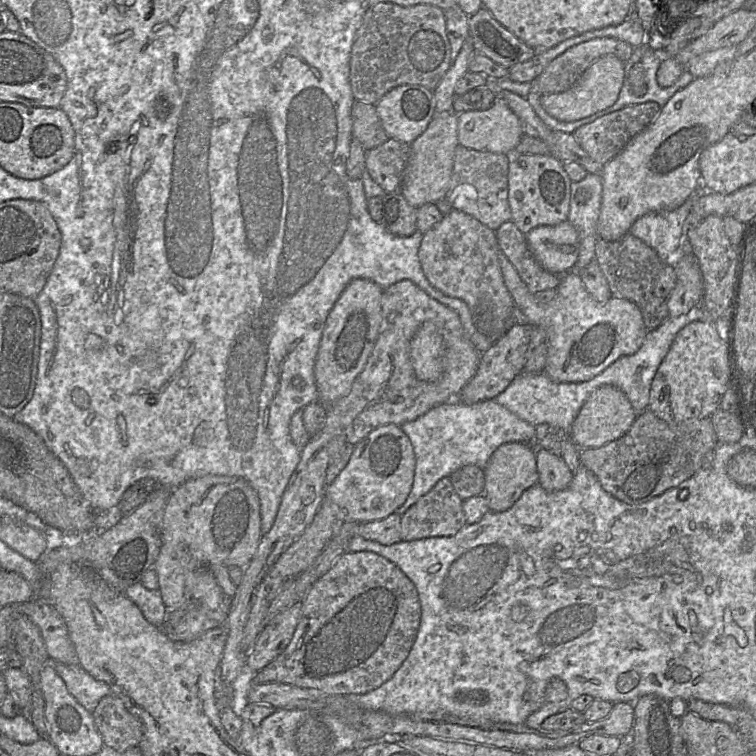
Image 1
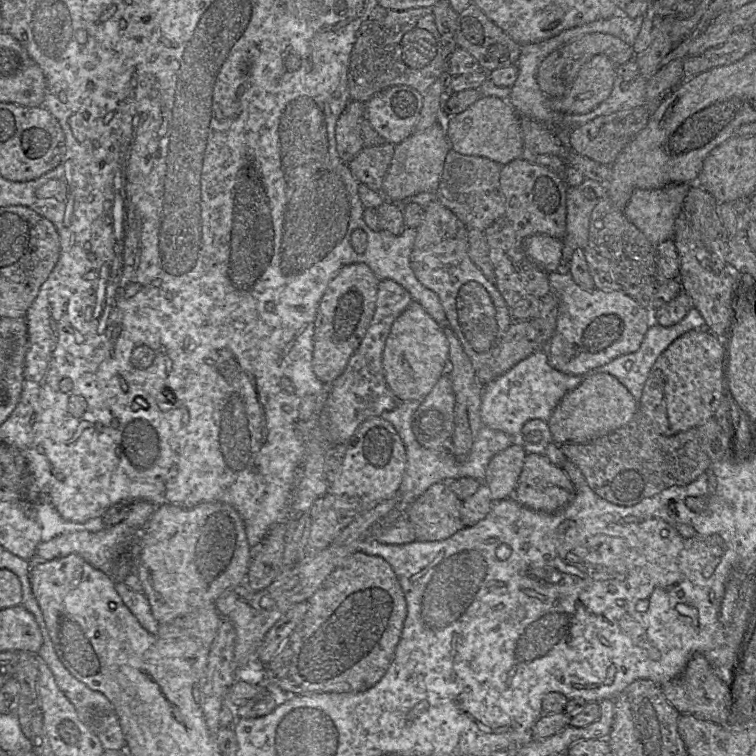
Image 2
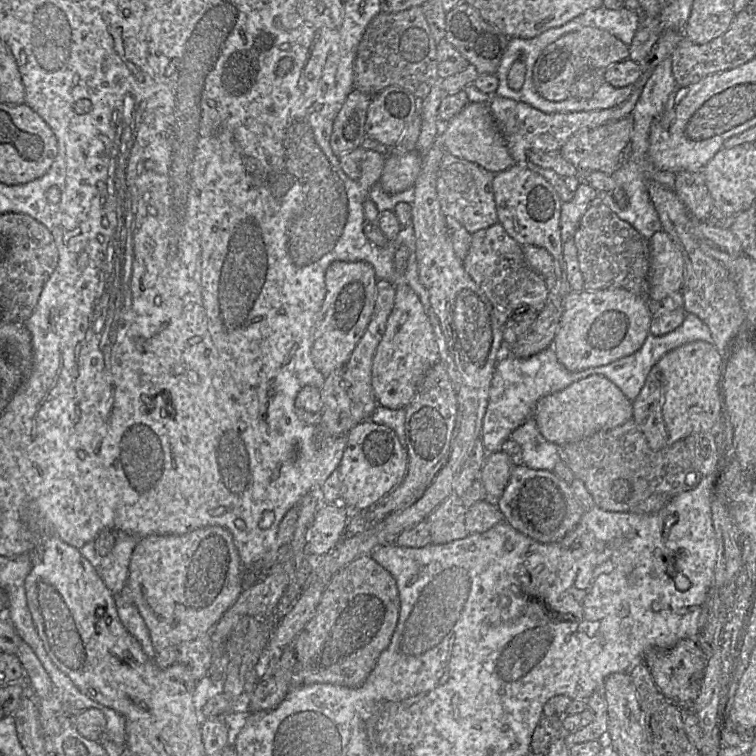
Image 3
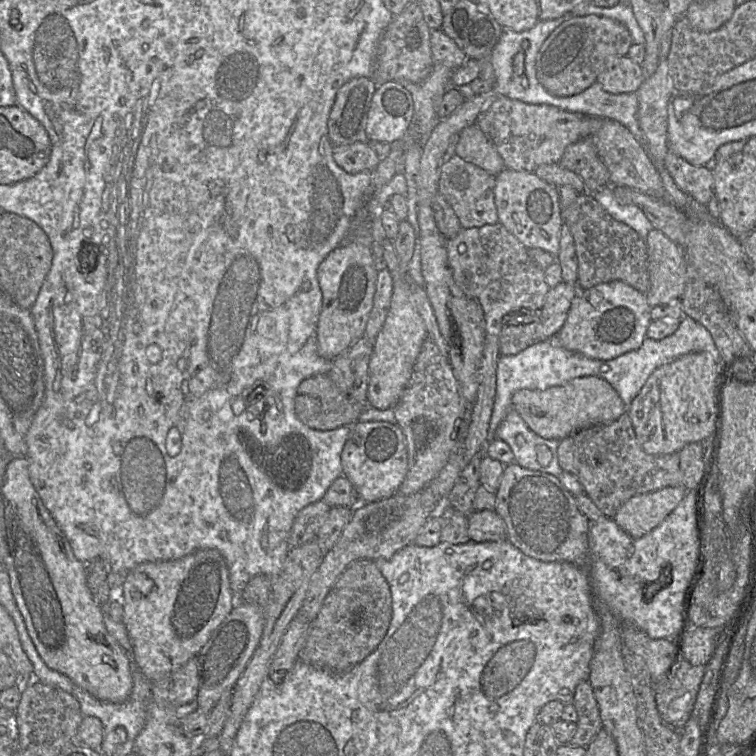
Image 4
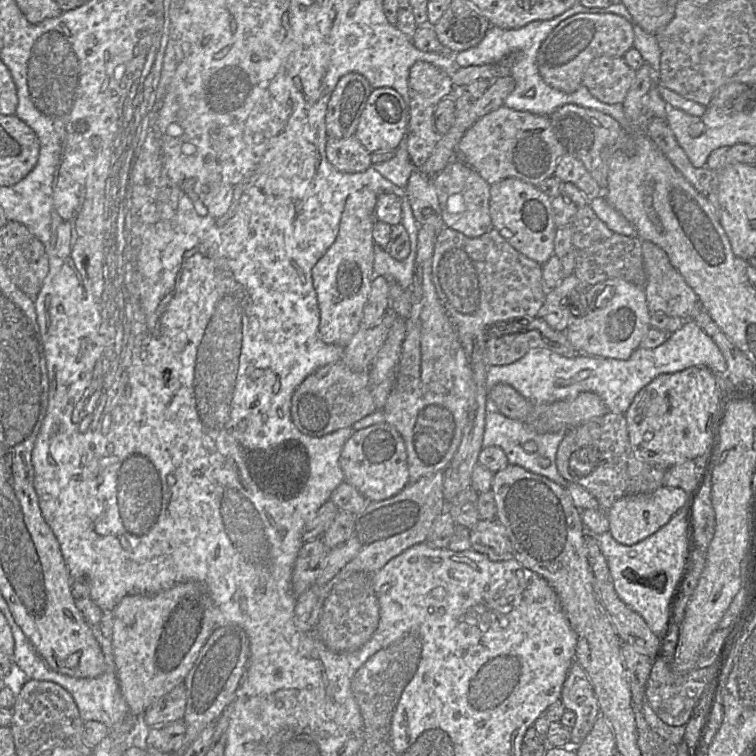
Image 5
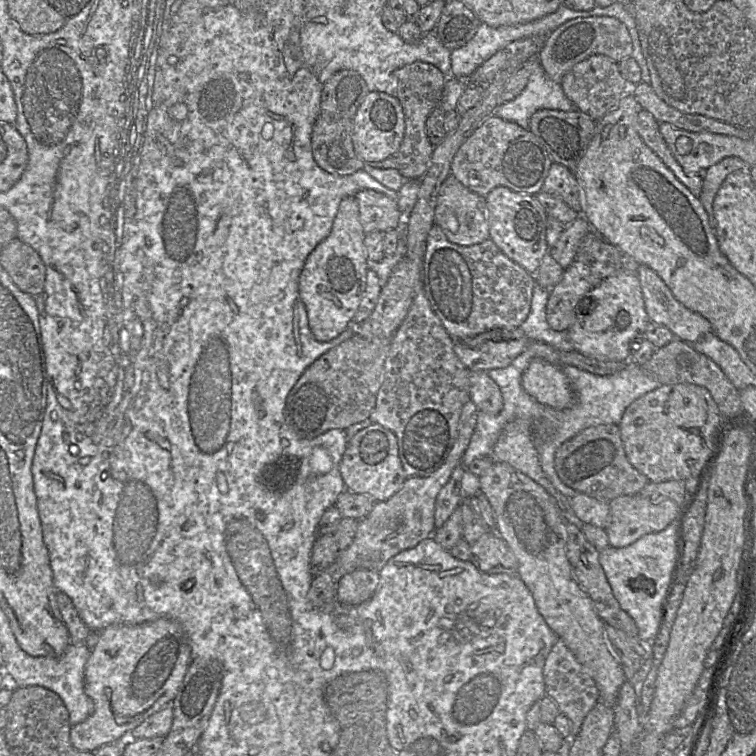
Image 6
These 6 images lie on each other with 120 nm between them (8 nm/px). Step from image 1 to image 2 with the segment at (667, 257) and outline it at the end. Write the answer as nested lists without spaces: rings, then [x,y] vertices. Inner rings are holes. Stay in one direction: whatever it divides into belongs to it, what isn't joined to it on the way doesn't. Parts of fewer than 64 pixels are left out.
[[[671,184],[660,189],[634,190],[623,209],[627,220],[656,247],[672,239],[674,222],[682,214],[682,204],[690,184]]]

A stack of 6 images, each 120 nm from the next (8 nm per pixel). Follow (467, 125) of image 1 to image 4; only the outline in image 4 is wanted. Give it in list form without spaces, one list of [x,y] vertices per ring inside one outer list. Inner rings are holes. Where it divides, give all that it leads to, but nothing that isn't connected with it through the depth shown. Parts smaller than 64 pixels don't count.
[[[475,123],[460,133],[455,155],[494,176],[505,169],[503,159],[495,146]]]

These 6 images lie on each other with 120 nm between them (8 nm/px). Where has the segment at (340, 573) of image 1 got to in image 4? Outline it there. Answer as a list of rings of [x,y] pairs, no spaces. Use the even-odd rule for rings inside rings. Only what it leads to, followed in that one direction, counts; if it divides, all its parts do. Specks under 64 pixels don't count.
[[[372,560],[351,563],[325,597],[320,611],[310,624],[298,660],[312,666],[345,672],[363,661],[384,638],[392,617],[388,583]]]

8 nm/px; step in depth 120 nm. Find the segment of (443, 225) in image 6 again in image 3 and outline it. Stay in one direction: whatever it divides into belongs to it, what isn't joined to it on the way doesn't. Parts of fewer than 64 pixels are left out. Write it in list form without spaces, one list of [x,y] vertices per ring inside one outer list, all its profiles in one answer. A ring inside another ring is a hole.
[[[445,153],[437,175],[437,194],[446,216],[460,222],[471,234],[498,222],[493,191],[495,174],[478,164]]]

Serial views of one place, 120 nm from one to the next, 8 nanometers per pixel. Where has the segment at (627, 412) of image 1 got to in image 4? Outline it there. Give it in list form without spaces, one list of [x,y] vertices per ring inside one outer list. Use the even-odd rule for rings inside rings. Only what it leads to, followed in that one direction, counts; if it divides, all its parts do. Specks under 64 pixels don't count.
[[[585,376],[544,391],[518,390],[512,396],[512,410],[540,437],[560,441],[584,428],[617,420],[627,412],[627,407],[607,381]]]

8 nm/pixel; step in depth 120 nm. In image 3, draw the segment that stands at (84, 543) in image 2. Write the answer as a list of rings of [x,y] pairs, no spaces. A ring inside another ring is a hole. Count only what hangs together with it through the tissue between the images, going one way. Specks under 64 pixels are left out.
[[[119,532],[114,547],[104,557],[97,555],[94,541],[80,548],[112,594],[119,593],[127,584],[131,556],[139,539],[133,534]]]

